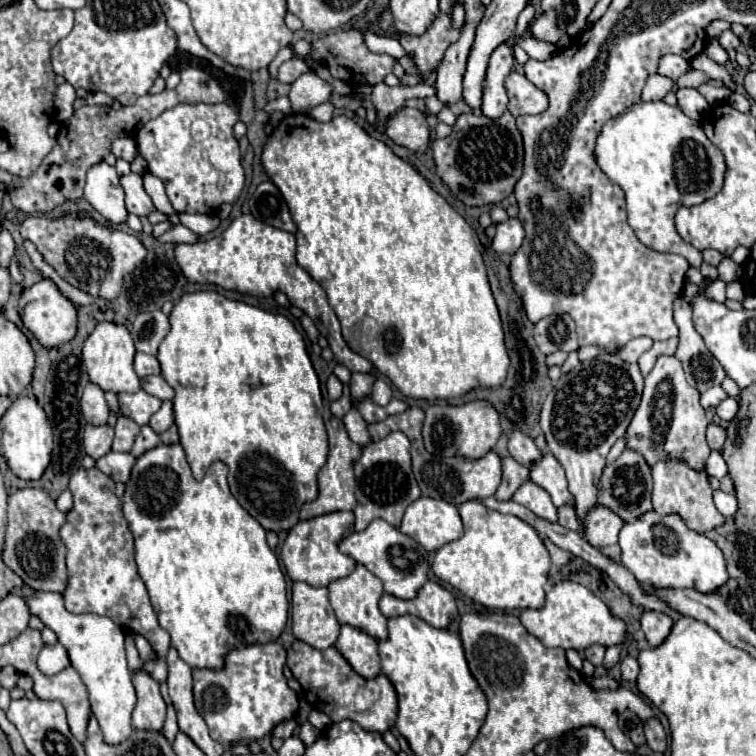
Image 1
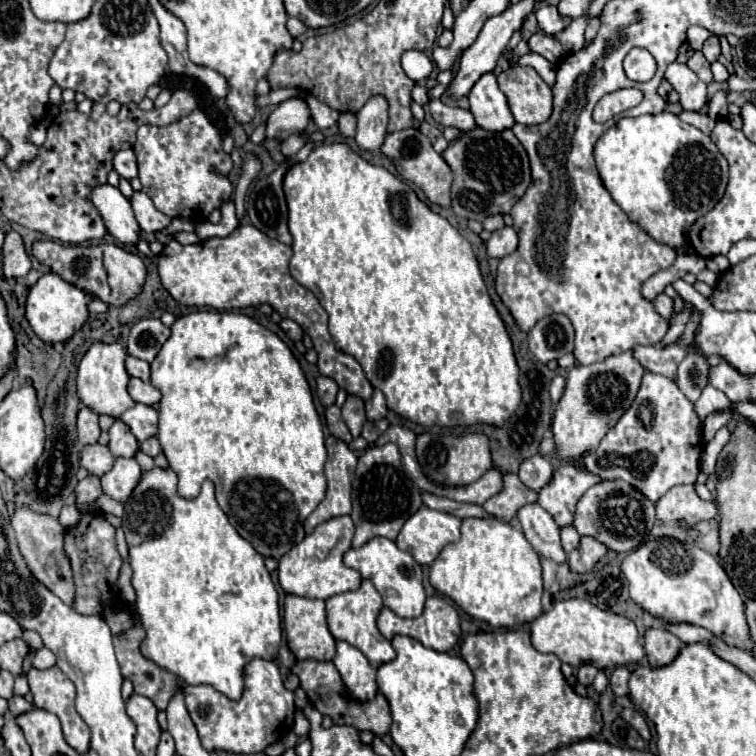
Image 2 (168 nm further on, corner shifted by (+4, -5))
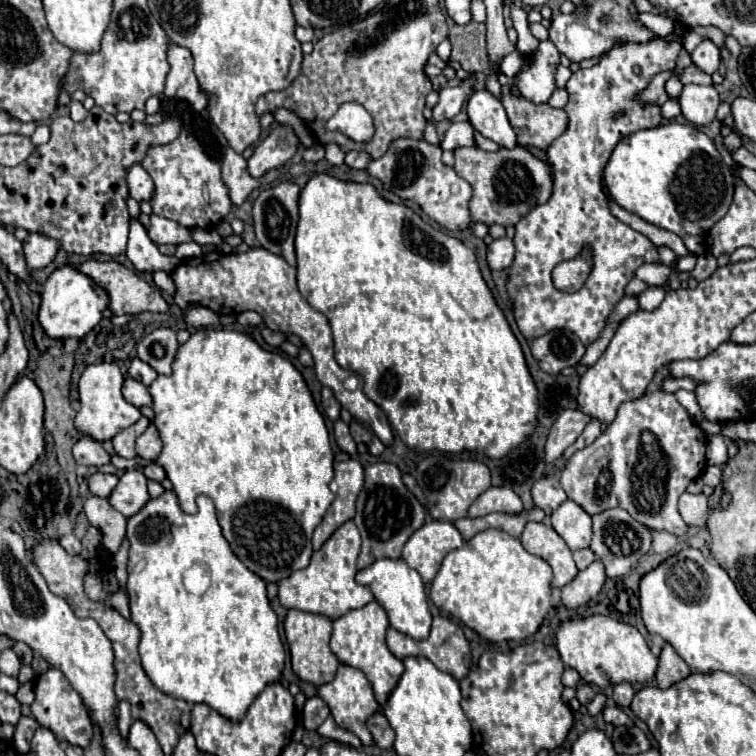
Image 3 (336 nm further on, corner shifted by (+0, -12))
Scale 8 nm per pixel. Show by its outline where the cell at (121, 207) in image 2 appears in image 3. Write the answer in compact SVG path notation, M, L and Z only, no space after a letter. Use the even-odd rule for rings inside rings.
M130 220L130 236L128 236L128 250L126 256L134 264L138 272L154 274L158 270L174 272L174 268L180 264L176 256L164 256L158 246L150 240L146 228L138 220Z

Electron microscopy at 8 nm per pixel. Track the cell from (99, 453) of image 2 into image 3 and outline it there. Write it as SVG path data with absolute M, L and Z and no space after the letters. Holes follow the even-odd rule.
M96 472L88 478L88 488L90 488L90 494L94 496L100 496L100 498L108 498L110 492L116 488L118 484L118 476L114 474L102 474L102 472Z

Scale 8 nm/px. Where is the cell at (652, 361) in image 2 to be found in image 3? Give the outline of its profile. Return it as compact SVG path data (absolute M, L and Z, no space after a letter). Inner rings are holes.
M678 390L678 392L676 392L676 398L678 398L678 402L688 410L690 418L694 420L694 424L700 424L700 422L704 420L702 410L700 410L700 406L698 406L698 402L696 402L696 394L694 394L694 392Z

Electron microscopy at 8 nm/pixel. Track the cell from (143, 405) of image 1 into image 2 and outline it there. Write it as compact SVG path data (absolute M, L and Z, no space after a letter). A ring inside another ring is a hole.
M136 403L132 409L126 409L126 413L122 413L122 417L118 419L130 427L140 443L150 435L158 433L158 413L150 405Z

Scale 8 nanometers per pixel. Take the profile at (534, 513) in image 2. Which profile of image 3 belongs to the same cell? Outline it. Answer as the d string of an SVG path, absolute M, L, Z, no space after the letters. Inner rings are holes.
M530 522L530 524L526 524L520 540L522 540L522 546L526 548L526 552L544 558L552 566L552 570L554 570L552 586L554 588L558 588L558 590L564 588L578 574L578 568L572 560L572 550L556 534L554 528L546 526L542 522Z

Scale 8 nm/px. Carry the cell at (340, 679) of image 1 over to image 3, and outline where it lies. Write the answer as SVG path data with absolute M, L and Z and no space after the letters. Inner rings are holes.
M376 712L374 716L370 716L368 718L368 730L370 730L370 734L374 738L374 744L378 748L382 748L382 750L392 748L392 744L394 744L394 730L390 728L390 724L388 724L384 714Z

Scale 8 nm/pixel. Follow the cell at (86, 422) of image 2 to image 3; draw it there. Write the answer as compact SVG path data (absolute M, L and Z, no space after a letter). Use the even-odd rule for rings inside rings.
M82 436L74 448L72 448L72 454L74 454L74 460L82 466L104 466L110 462L110 454L102 448L100 442L92 440L90 436Z

